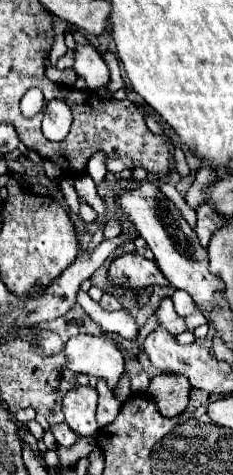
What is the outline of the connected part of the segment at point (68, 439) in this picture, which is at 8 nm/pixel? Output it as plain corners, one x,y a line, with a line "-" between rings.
63,423
63,425
57,425
57,427
51,427
51,433
55,435
57,443
59,443
59,445
65,445
65,447
75,445
75,441
77,441
77,435
75,435
65,423

